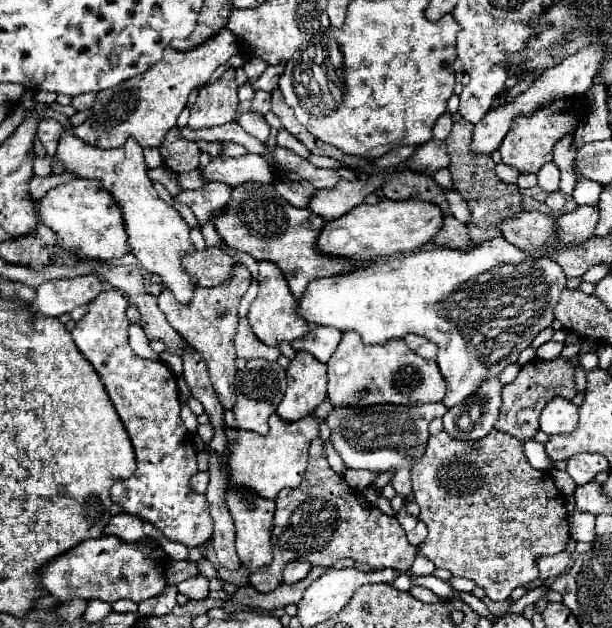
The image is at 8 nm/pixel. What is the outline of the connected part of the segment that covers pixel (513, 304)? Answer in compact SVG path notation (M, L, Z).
M503 237L481 243L471 253L455 253L453 249L415 251L387 263L369 263L345 275L315 279L309 283L303 297L297 301L297 313L311 323L355 331L363 343L379 345L389 339L401 339L407 333L427 337L439 347L437 365L447 381L443 405L453 407L473 395L483 381L497 377L507 365L517 361L517 355L529 347L533 337L553 323L553 307L559 293L567 285L567 275L549 257L535 259L513 247Z

